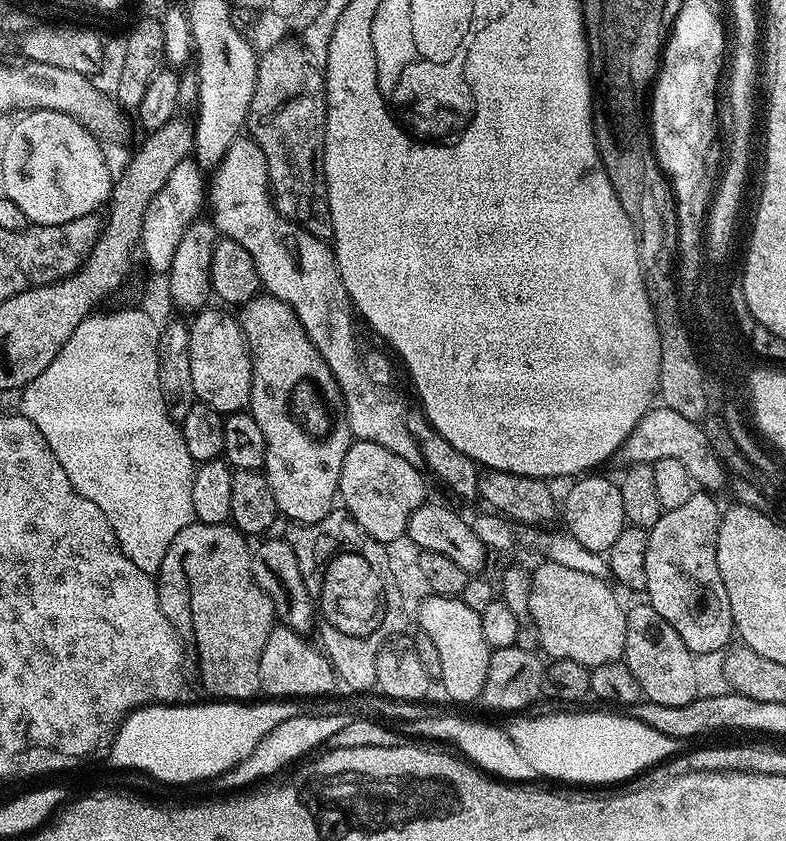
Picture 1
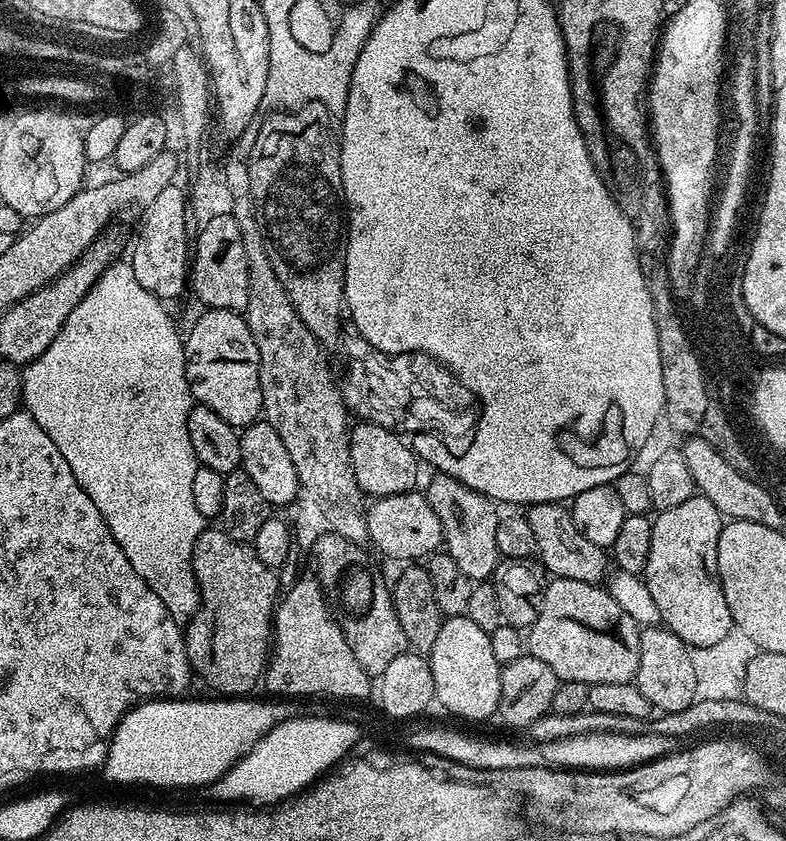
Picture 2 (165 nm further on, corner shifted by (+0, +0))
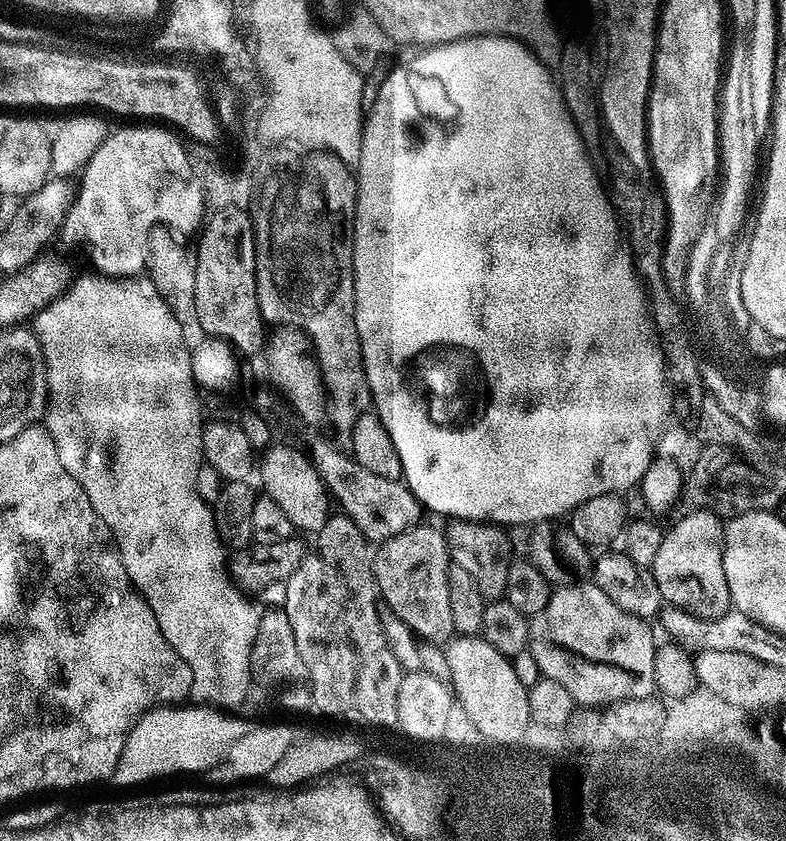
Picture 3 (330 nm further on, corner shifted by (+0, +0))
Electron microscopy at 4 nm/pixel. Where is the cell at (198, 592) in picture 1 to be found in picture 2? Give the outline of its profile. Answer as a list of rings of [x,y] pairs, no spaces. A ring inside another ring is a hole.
[[[216,526],[205,527],[204,532],[198,538],[198,542],[192,551],[192,569],[196,575],[196,590],[200,593],[200,606],[193,614],[192,619],[187,621],[186,631],[184,634],[184,645],[188,651],[188,661],[192,663],[193,673],[197,677],[200,676],[213,688],[213,693],[219,694],[224,698],[244,698],[249,695],[248,692],[255,684],[261,683],[262,677],[266,671],[266,665],[270,659],[270,645],[274,640],[274,613],[278,603],[278,597],[282,592],[282,584],[280,588],[280,580],[276,577],[277,569],[273,565],[262,562],[262,558],[258,558],[258,554],[252,549],[251,544],[240,544],[234,538],[230,538],[223,530]]]

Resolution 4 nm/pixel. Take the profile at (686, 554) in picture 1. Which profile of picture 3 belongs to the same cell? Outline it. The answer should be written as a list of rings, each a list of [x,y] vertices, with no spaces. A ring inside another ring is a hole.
[[[688,510],[672,529],[669,527],[650,571],[665,605],[686,610],[702,620],[714,620],[732,608],[724,569],[724,524],[713,512]]]

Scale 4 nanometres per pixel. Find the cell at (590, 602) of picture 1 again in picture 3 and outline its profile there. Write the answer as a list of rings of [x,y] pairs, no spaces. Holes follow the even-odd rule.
[[[581,582],[579,584],[566,584],[557,587],[552,593],[550,602],[546,602],[546,610],[542,610],[537,616],[531,617],[530,631],[528,633],[527,651],[534,654],[534,662],[538,662],[538,670],[541,677],[546,680],[558,682],[565,688],[572,701],[580,706],[607,706],[614,702],[622,702],[622,698],[646,698],[656,692],[656,683],[654,682],[654,654],[658,647],[658,640],[652,637],[653,625],[647,620],[641,620],[639,616],[630,614],[626,610],[618,610],[606,594],[596,584],[591,582]]]

